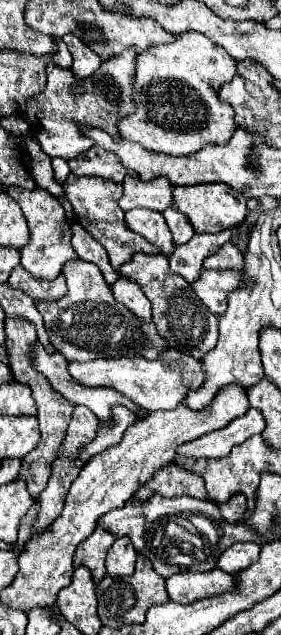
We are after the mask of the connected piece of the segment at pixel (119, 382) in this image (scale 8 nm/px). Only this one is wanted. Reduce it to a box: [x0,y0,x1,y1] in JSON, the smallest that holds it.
[70,348,206,410]

